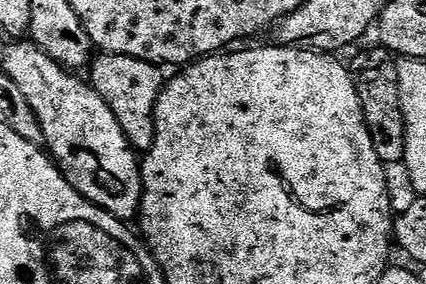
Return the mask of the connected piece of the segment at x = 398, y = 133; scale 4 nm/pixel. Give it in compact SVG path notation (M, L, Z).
M374 47L365 49L355 61L350 61L349 67L355 77L357 94L361 98L361 110L365 114L367 129L373 138L373 150L377 150L377 158L381 158L385 166L402 165L407 141L407 123L401 106L399 65L396 57L386 48Z

